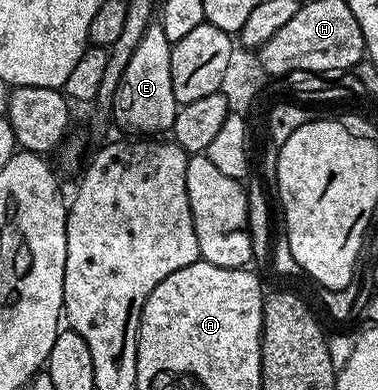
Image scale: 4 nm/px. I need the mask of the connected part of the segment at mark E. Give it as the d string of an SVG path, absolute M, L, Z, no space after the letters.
M153 19L145 29L144 37L133 50L128 69L122 75L122 83L114 95L111 115L115 128L135 135L160 135L169 132L175 123L179 104L172 92L171 49L164 34L161 20Z

